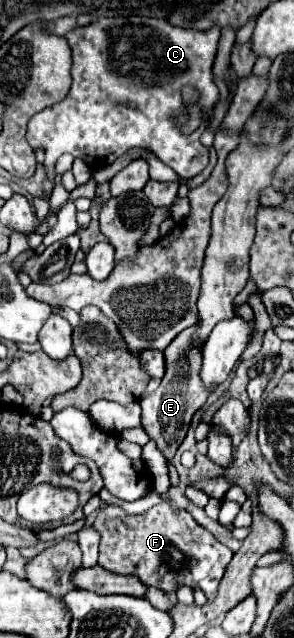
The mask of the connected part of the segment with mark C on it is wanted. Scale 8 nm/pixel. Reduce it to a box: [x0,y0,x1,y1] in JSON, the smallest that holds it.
[27,16,221,188]

